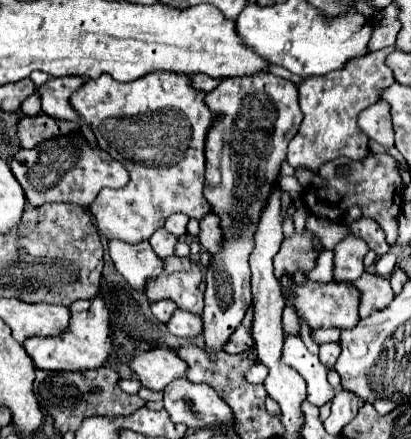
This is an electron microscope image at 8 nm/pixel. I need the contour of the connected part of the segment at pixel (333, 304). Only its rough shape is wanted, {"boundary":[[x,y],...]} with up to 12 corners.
{"boundary":[[353,284],[293,288],[295,310],[315,328],[359,322]]}

